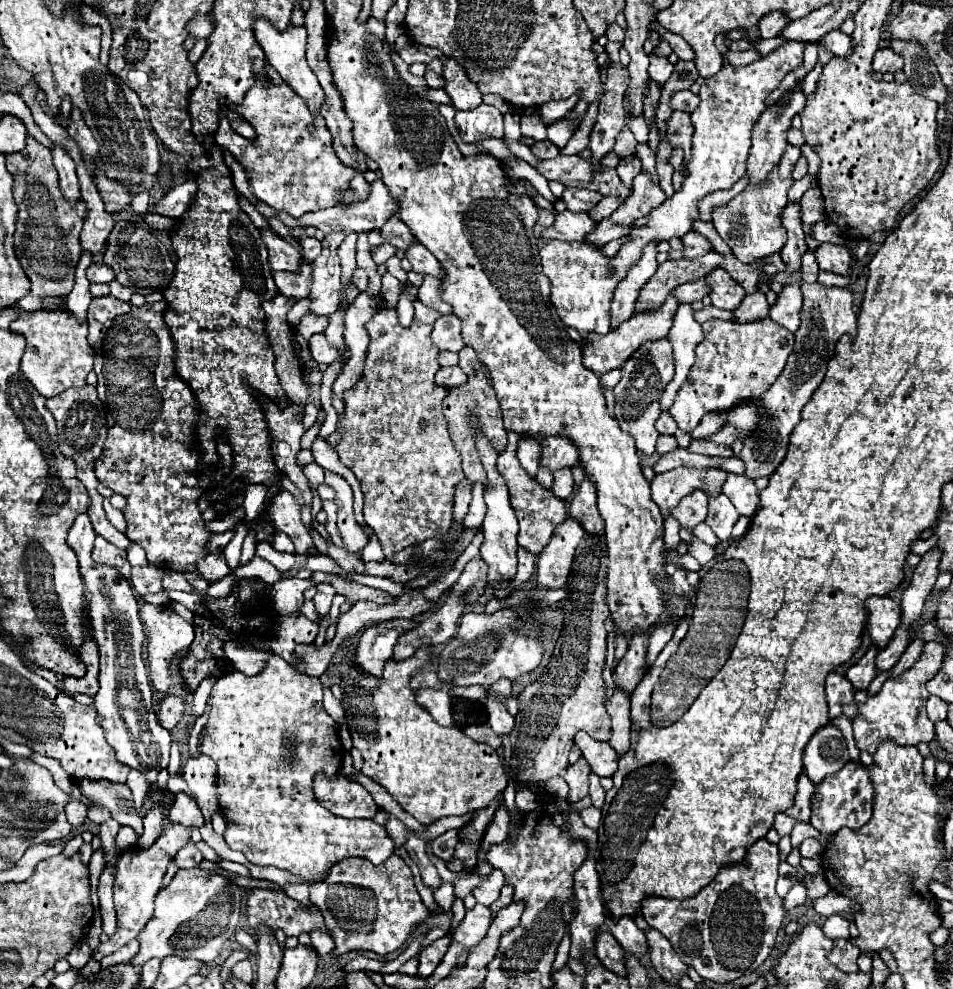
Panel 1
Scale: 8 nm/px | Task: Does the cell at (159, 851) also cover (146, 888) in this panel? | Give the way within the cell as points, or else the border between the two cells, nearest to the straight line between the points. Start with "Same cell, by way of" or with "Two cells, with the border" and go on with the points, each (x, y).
Same cell, by way of (145, 862)

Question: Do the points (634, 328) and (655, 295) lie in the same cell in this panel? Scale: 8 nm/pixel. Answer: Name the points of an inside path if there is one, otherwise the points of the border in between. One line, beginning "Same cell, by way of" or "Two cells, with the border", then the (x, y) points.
Two cells, with the border (635, 313), (657, 310), (666, 301), (666, 298), (669, 295), (671, 295)

